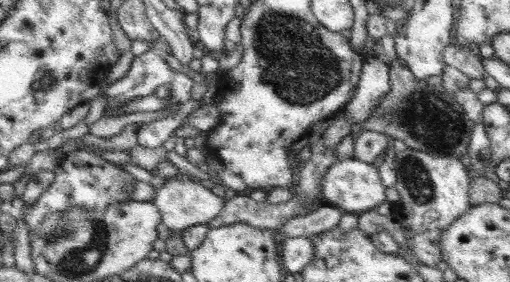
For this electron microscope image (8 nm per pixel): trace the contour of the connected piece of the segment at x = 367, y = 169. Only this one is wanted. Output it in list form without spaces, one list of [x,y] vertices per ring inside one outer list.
[[[347,159],[338,161],[331,166],[327,172],[324,185],[324,197],[327,203],[339,206],[347,212],[365,212],[369,209],[388,210],[391,209],[390,202],[387,201],[387,186],[384,182],[380,168],[364,160]]]

